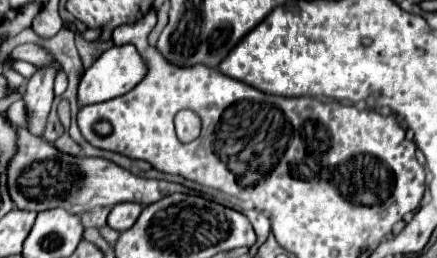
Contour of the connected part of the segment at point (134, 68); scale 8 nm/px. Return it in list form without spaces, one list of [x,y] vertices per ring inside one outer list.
[[[134,45],[112,47],[106,53],[102,53],[90,69],[84,71],[84,77],[78,85],[78,109],[124,95],[130,89],[134,89],[134,85],[138,85],[142,77],[146,77],[146,61],[142,61],[142,55],[136,51],[136,47]]]

